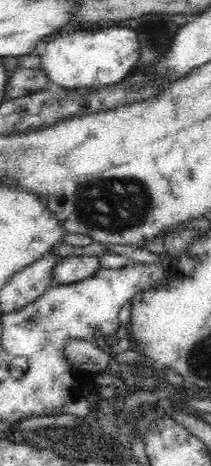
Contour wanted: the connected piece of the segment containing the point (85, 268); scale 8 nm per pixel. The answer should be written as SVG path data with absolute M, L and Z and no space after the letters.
M71 256L61 259L52 266L52 282L50 286L75 283L92 276L100 269L97 256Z

